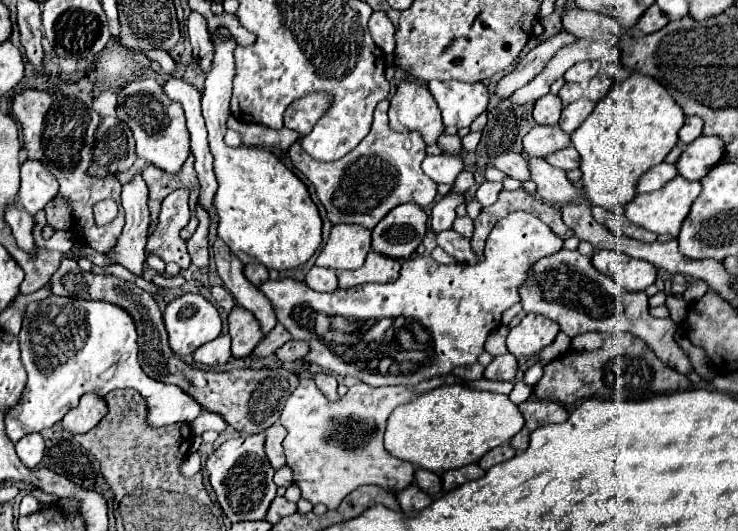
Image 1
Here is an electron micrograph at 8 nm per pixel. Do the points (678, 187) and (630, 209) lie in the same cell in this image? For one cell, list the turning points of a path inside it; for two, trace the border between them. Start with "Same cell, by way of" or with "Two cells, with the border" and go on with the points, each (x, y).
Same cell, by way of (650, 209)

